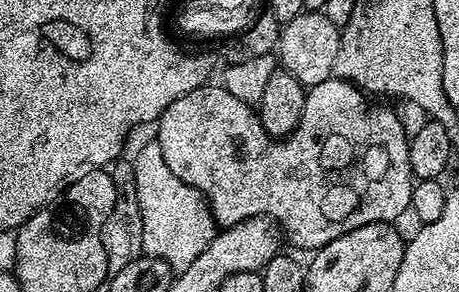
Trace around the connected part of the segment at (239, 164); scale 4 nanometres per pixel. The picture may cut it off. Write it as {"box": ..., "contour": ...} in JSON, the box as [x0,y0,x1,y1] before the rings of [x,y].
{"box":[157,78,413,253],"contour":[[[329,78],[321,81],[321,85],[313,85],[307,88],[305,97],[305,113],[301,113],[301,121],[297,129],[293,129],[291,135],[285,135],[282,139],[275,139],[261,125],[256,108],[245,101],[237,101],[233,93],[229,93],[221,85],[208,85],[193,89],[193,93],[185,93],[185,97],[177,97],[169,109],[157,120],[159,127],[159,136],[157,142],[161,149],[161,157],[165,157],[165,165],[173,169],[176,177],[181,177],[185,185],[193,185],[207,198],[207,203],[211,207],[211,215],[215,218],[216,224],[220,228],[232,227],[246,219],[258,219],[260,217],[271,220],[276,224],[281,232],[282,238],[287,239],[295,247],[300,247],[306,253],[314,253],[320,247],[329,245],[329,241],[337,241],[345,233],[353,229],[361,229],[361,225],[370,223],[390,223],[394,224],[395,219],[399,219],[404,214],[408,214],[411,206],[411,188],[413,186],[413,176],[411,166],[409,165],[409,145],[407,144],[408,136],[405,129],[402,128],[401,122],[395,116],[394,110],[390,106],[382,107],[382,102],[372,101],[364,92],[351,83],[346,83],[343,79]]]}

